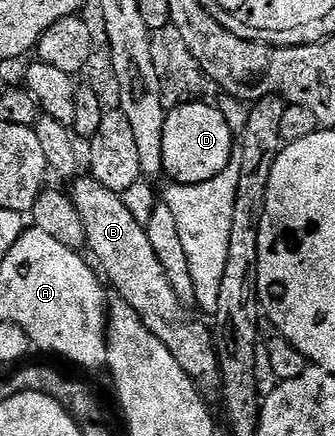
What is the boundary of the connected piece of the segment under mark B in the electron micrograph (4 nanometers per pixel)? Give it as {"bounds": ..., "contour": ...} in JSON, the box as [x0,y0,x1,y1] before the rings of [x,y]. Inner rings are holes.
{"bounds":[69,174,219,384],"contour":[[[90,174],[80,175],[70,185],[69,195],[73,206],[77,206],[77,214],[81,214],[81,222],[85,222],[87,248],[95,255],[94,263],[101,269],[113,292],[115,287],[114,295],[137,310],[141,322],[149,326],[151,333],[161,338],[165,346],[169,346],[169,354],[181,362],[181,370],[185,370],[185,374],[189,374],[196,382],[204,380],[207,384],[216,383],[219,359],[215,353],[212,329],[194,320],[183,309],[186,308],[184,301],[173,292],[173,286],[169,286],[169,278],[165,276],[157,254],[153,254],[146,227],[133,218],[122,195],[109,190],[109,186],[101,186],[101,182],[97,182]]]}

